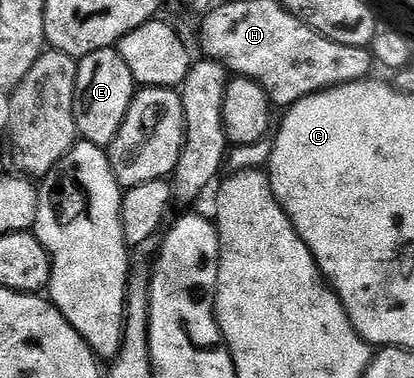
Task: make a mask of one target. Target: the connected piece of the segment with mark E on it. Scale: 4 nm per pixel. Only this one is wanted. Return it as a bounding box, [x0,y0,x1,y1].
[71,46,137,146]

